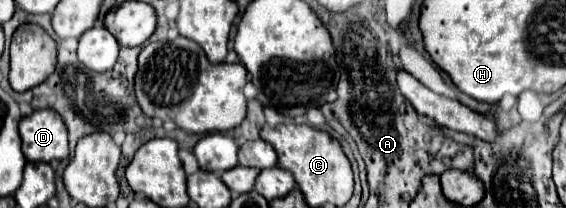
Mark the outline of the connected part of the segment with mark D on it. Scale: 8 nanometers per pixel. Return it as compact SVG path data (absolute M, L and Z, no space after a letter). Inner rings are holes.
M35 110L31 116L25 116L19 124L23 154L29 162L51 162L65 160L69 156L67 146L67 128L51 110Z

